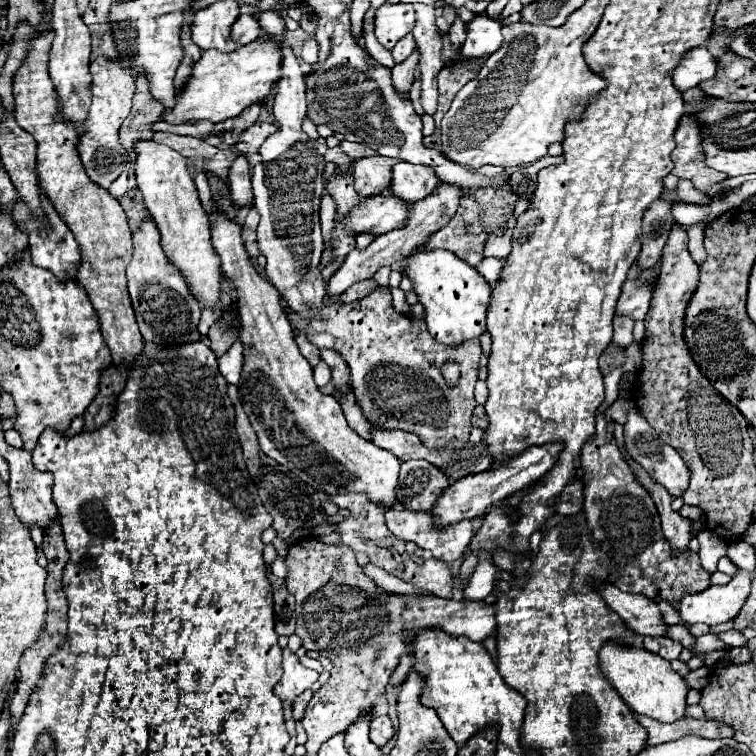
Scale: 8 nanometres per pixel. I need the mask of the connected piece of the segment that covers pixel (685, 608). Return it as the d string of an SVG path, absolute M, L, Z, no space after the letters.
M740 569L728 585L710 585L702 593L688 595L680 601L680 617L688 623L718 625L724 621L734 621L744 601L750 593L752 575Z

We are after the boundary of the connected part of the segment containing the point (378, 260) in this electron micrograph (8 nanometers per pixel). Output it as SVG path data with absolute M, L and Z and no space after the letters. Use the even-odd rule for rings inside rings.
M438 183L438 189L428 195L422 201L416 201L410 205L410 219L406 223L406 227L402 229L394 229L390 233L378 235L366 249L354 249L348 253L344 265L340 267L338 273L332 275L332 279L328 281L328 295L342 295L350 285L364 281L364 279L372 279L374 273L382 267L382 265L394 265L394 263L402 263L414 249L418 249L420 245L424 245L424 241L428 241L428 237L432 237L434 231L440 231L456 213L458 205L460 205L460 197L462 197L462 189L450 183Z

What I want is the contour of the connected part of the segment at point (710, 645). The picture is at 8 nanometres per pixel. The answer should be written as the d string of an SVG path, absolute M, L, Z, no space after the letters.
M708 633L708 635L702 635L696 639L696 651L700 651L700 657L702 653L710 653L710 651L720 651L720 649L730 649L728 645L724 645L716 635Z

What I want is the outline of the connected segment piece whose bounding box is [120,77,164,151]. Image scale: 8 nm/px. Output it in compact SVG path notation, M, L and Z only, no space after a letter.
M136 77L136 93L134 93L134 105L120 129L120 143L124 149L132 151L134 141L152 137L152 125L160 121L162 117L162 105L158 101L152 101L152 95L146 87L146 77Z

